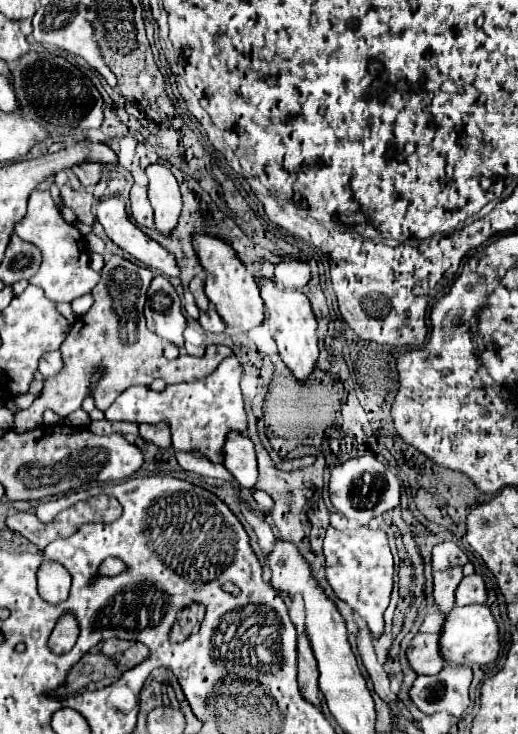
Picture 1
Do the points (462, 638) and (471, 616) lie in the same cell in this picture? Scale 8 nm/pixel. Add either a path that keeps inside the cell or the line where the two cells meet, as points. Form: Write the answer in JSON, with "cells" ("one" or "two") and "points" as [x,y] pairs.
{"cells":"one","points":[[471,627]]}

